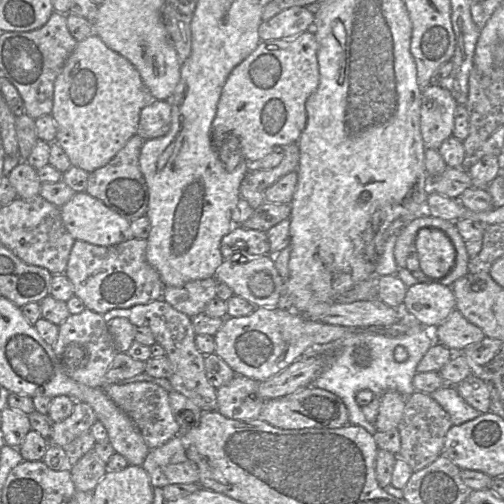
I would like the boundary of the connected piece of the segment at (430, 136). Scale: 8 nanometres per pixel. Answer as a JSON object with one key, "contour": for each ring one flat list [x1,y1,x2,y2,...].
{"contour":[[430,83,421,92,420,127,424,147,439,149,453,134,457,102,449,90]]}

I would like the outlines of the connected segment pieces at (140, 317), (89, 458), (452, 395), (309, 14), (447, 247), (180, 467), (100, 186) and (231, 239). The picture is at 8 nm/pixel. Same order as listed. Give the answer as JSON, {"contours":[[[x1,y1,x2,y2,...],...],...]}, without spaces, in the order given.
{"contours":[[[161,298,130,308,112,309,103,314,103,317,107,323,114,318,126,318,136,327,149,328,156,343,161,345,166,351,166,357,172,365,172,374,168,380,173,389,191,399,202,411,217,410,217,389,209,383,206,377,205,356,195,345,196,333,189,316,177,311]],[[94,450,86,453,70,468,76,491,81,492,92,493,106,472,106,463,98,457]],[[444,385,429,395,448,413,452,426,461,425,481,415,459,396,452,385]],[[295,6,285,9,269,20,262,21,258,33,261,41,293,38,311,30,314,22,314,9]],[[436,228,418,231,415,247,420,269,430,279,439,281,453,268,455,249,448,235]],[[179,433,162,446,149,450,141,465,149,475,153,488,199,483,198,468,187,457,181,435]],[[134,135,127,144,103,167,89,173,86,193,102,201,108,208,132,222,146,215,149,194,139,166,139,157,145,140]],[[234,225,220,244,224,260,247,261,253,257,269,254,270,244,266,232]]]}

